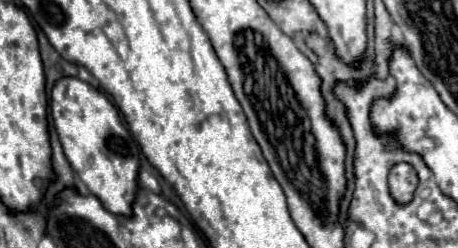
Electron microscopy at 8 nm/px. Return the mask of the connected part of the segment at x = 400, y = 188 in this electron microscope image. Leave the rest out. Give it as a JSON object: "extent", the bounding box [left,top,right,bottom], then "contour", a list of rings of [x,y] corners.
{"extent":[388,163,418,205],"contour":[[[396,163],[390,169],[388,177],[390,195],[398,205],[406,205],[412,201],[412,195],[418,187],[418,175],[410,163]]]}

